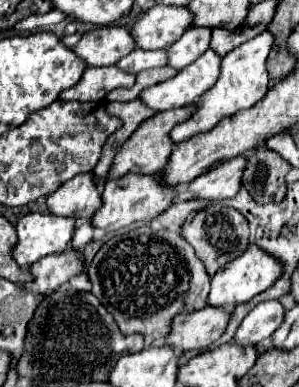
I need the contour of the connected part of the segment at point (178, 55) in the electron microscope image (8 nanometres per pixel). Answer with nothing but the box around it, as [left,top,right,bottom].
[166,28,210,70]

